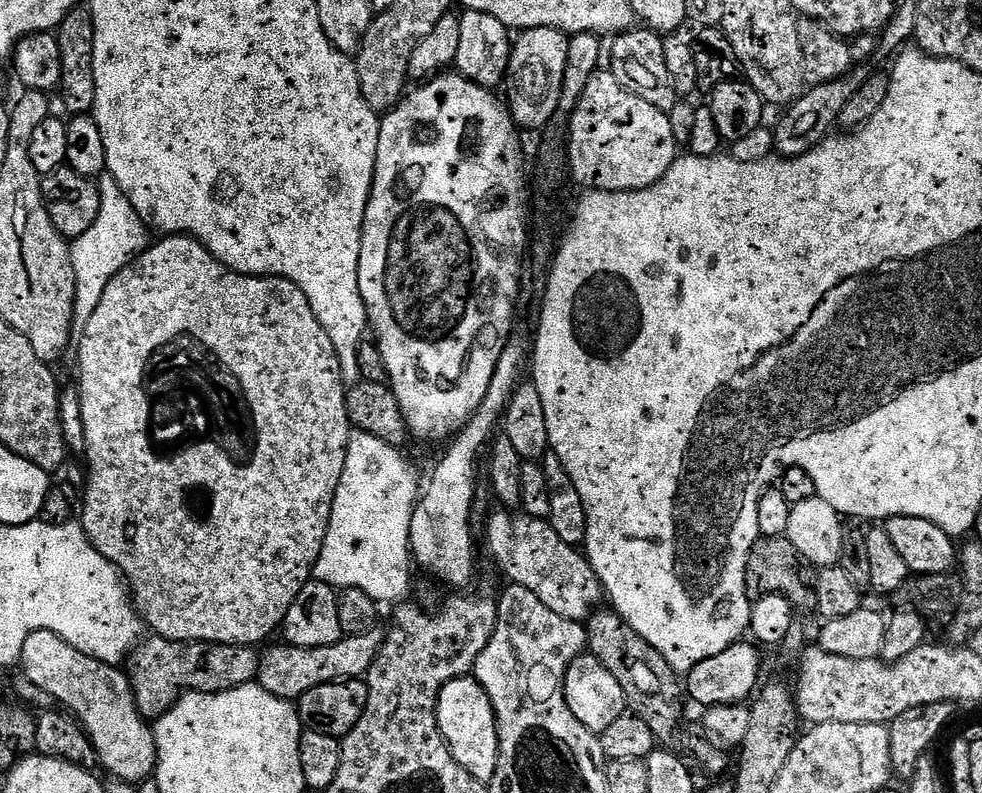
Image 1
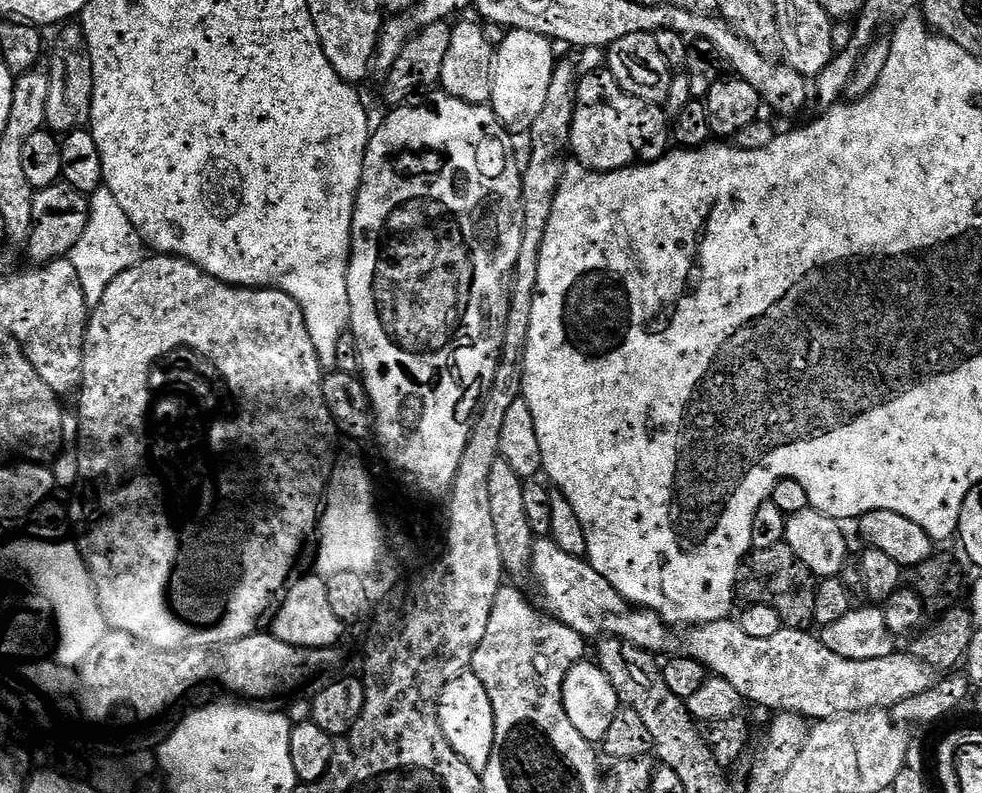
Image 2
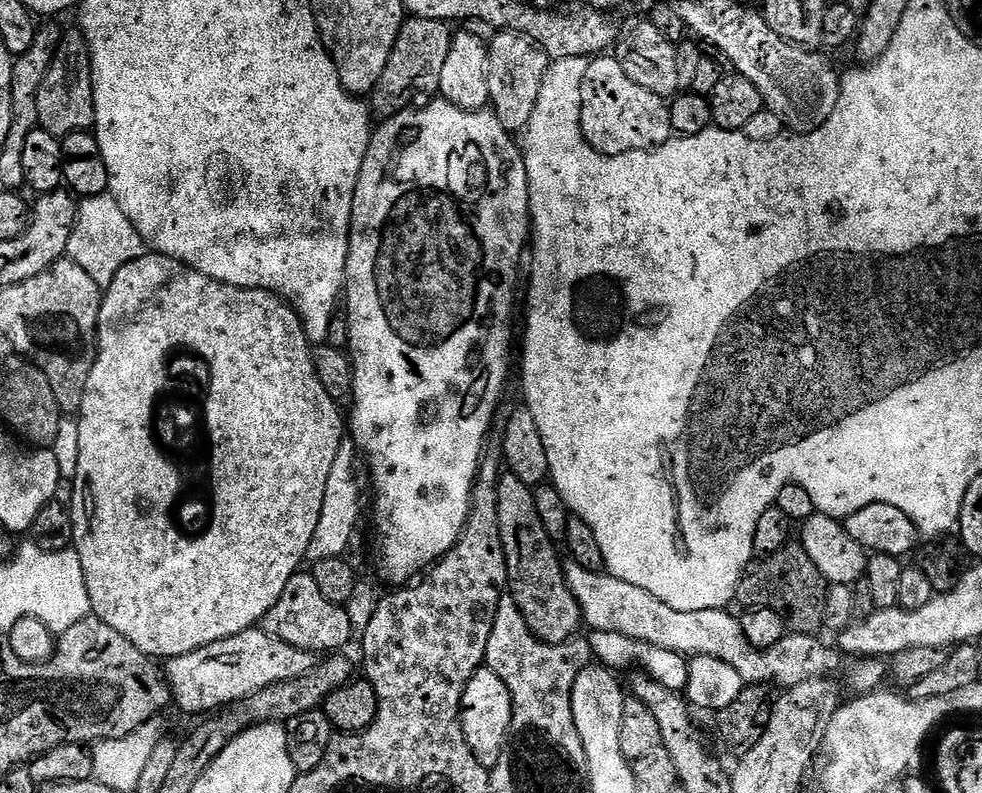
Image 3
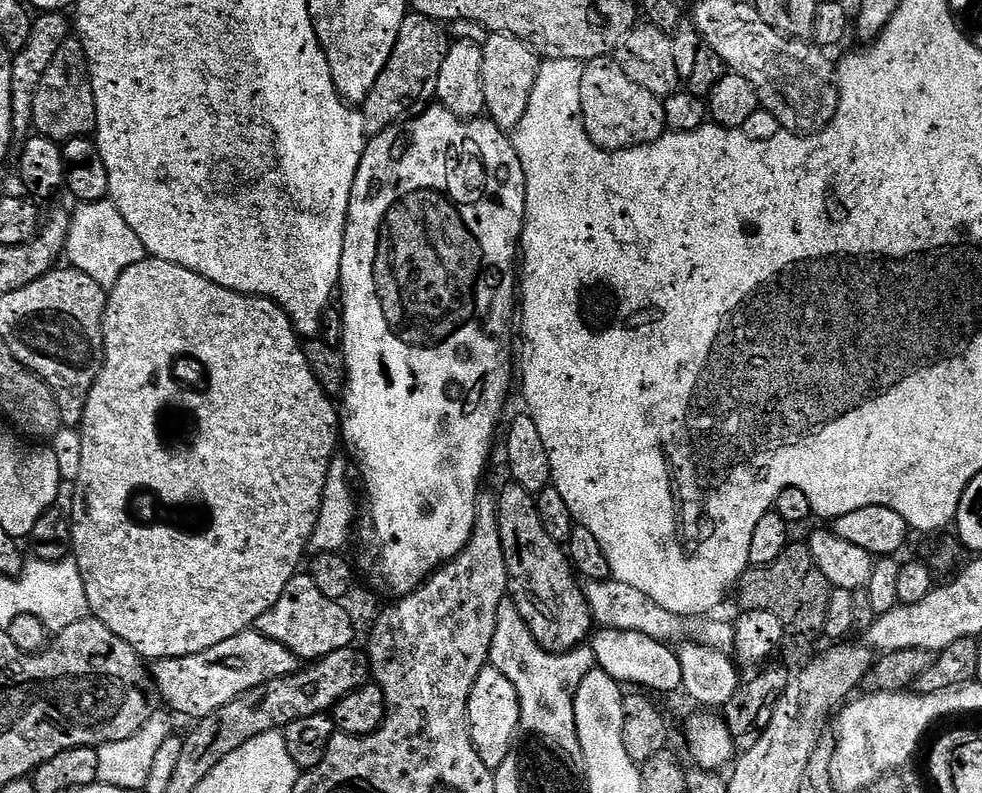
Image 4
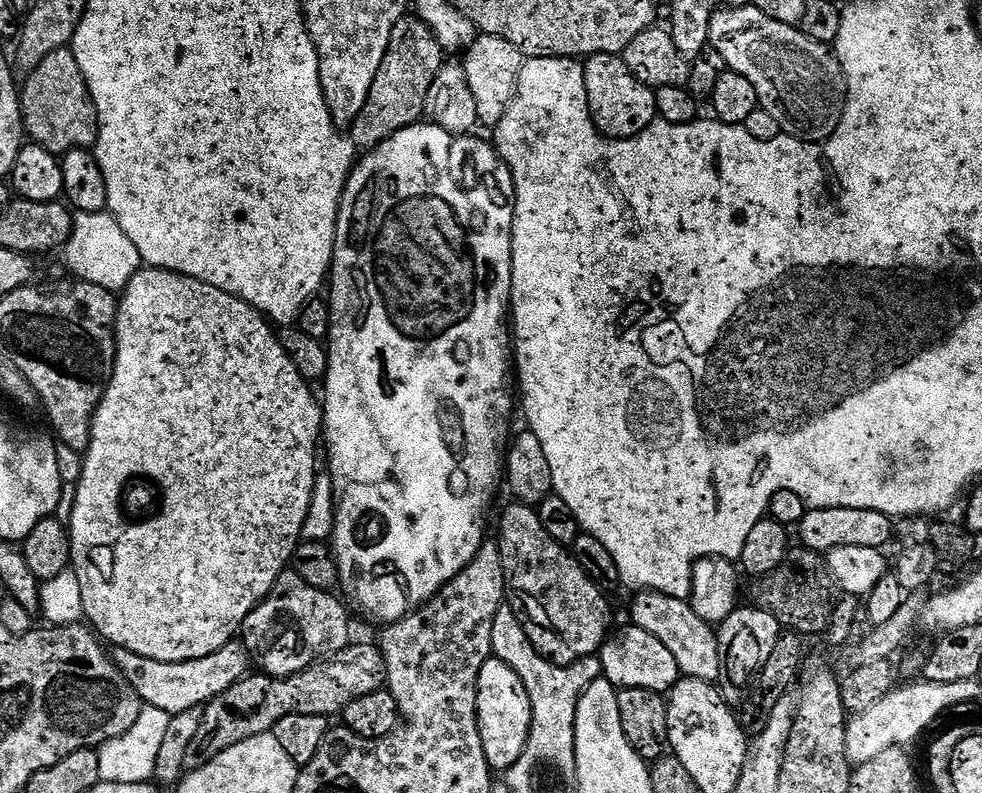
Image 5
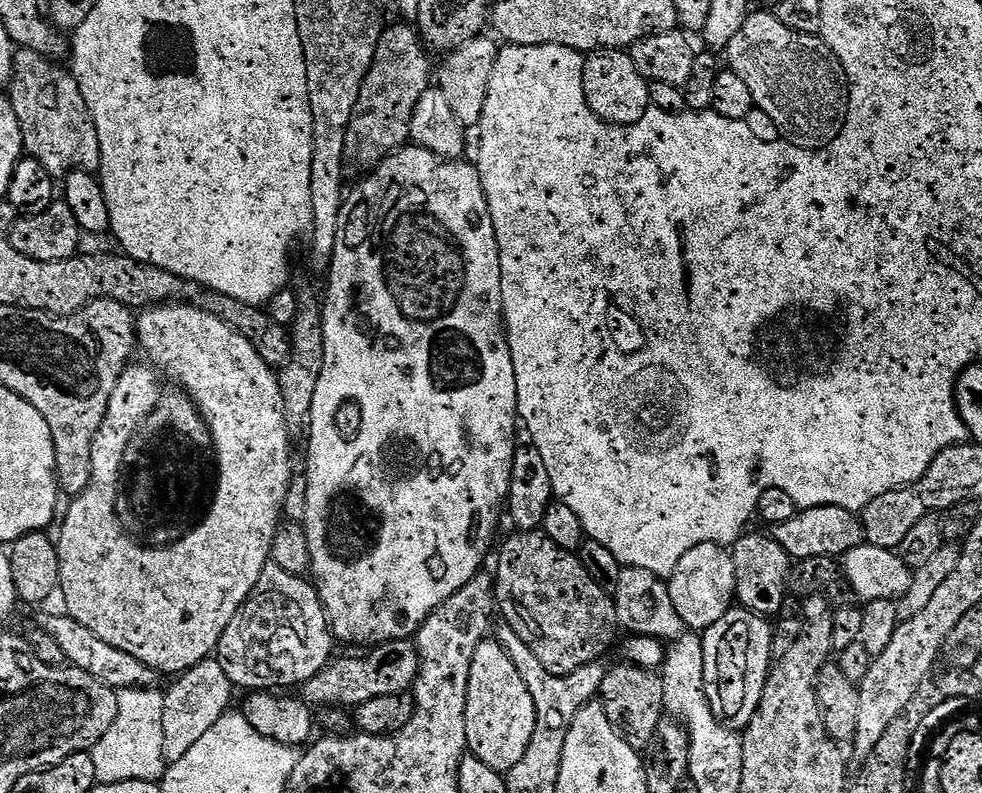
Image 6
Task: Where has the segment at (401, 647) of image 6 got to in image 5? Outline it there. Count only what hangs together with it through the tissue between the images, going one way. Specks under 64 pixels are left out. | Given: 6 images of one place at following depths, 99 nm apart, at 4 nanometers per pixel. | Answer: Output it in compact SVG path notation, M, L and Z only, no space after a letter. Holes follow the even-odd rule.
M352 642L349 643L347 648L336 653L335 656L314 663L306 670L302 670L293 676L281 678L263 674L255 675L245 675L244 679L234 686L230 686L230 690L226 690L220 696L216 696L203 705L204 717L198 726L198 734L194 734L194 742L190 742L190 746L186 746L185 769L200 768L207 760L212 760L213 757L220 754L222 750L226 750L238 742L244 742L246 738L254 738L263 732L271 732L275 724L290 714L339 717L344 708L350 706L350 702L354 702L354 698L366 698L366 694L381 691L385 687L388 671L386 670L384 655L380 653L380 649L375 643L356 644L356 642Z

